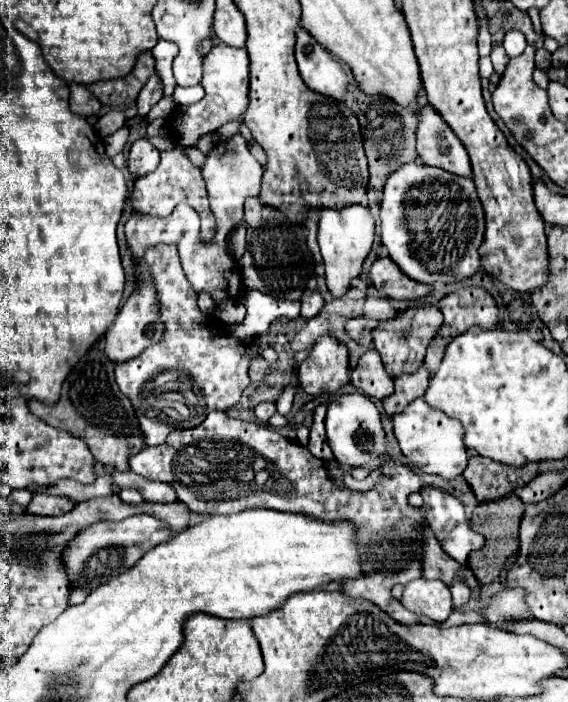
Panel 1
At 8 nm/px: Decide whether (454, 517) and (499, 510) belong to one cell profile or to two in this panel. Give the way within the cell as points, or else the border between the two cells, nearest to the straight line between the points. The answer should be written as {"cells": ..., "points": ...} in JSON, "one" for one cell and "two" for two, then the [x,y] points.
{"cells":"two","points":[[466,567],[468,557],[474,551],[482,548],[485,543],[482,535],[471,530],[469,521]]}

